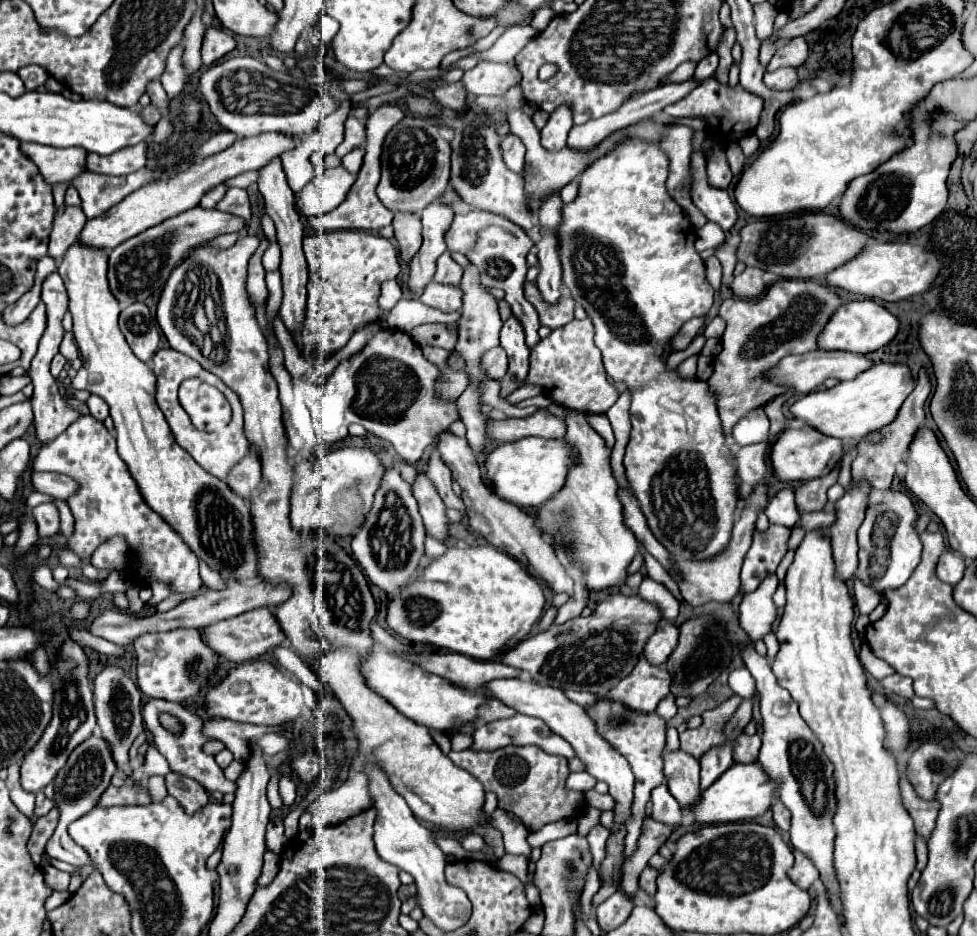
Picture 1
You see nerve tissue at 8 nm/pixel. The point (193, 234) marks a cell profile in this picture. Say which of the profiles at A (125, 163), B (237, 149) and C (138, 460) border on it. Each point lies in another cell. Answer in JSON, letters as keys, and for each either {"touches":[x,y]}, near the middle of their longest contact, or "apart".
{"A":"apart","B":{"touches":[153,226]},"C":{"touches":[108,282]}}

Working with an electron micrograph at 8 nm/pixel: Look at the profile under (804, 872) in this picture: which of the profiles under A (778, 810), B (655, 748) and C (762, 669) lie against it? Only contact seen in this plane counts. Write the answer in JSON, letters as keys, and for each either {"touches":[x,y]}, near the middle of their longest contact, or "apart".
{"A":"apart","B":"apart","C":{"touches":[810,859]}}

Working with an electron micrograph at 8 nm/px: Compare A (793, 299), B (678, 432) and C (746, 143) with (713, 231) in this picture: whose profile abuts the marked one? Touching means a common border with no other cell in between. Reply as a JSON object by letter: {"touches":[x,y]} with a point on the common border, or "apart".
{"A":"apart","B":{"touches":[694,242]},"C":"apart"}

